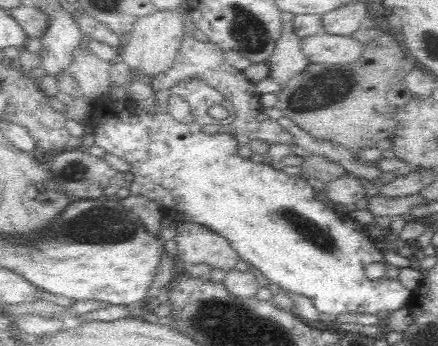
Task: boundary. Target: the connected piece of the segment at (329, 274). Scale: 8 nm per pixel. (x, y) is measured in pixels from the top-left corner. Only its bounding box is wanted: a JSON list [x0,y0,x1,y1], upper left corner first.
[86,79,411,323]

